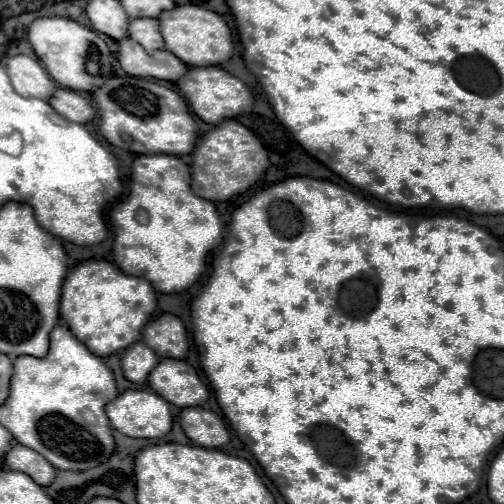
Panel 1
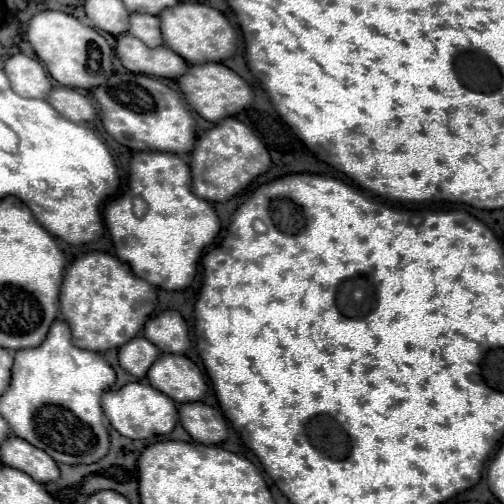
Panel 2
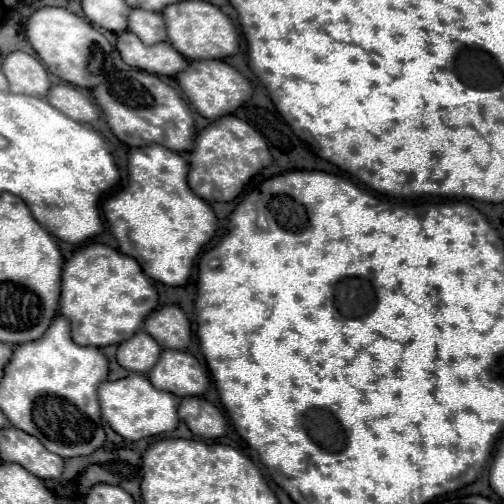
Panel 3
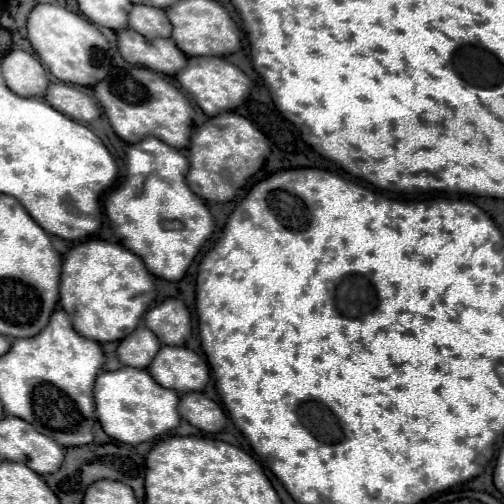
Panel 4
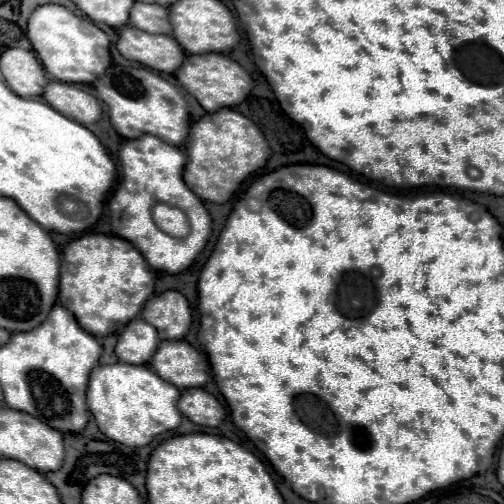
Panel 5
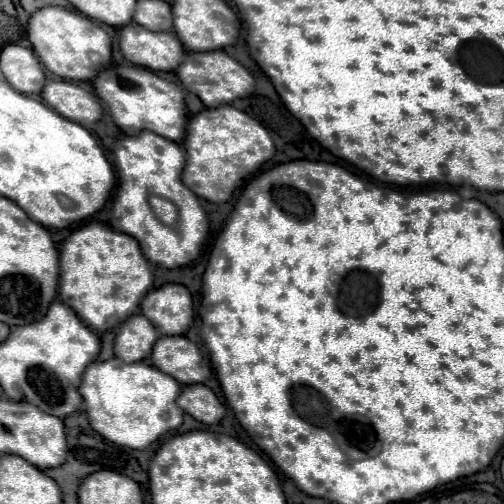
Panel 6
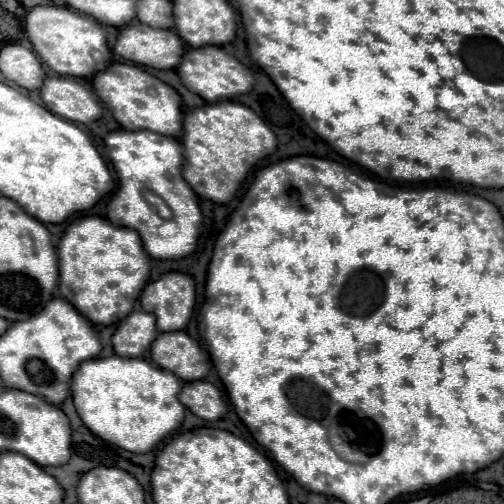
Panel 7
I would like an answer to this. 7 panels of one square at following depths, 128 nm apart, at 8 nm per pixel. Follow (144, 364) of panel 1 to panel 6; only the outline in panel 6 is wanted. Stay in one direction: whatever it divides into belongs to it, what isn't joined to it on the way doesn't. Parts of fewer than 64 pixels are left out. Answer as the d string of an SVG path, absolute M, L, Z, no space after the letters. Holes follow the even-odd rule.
M142 314L130 316L118 330L114 352L124 362L140 362L150 356L156 342L156 330Z

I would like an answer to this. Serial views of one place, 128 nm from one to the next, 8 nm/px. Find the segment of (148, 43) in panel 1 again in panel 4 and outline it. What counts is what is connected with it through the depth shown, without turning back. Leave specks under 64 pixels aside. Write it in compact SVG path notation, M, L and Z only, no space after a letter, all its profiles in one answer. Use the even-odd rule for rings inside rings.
M136 4L132 8L130 18L128 18L128 26L148 40L170 38L170 30L172 30L164 10L148 8L148 6L140 6L140 4Z

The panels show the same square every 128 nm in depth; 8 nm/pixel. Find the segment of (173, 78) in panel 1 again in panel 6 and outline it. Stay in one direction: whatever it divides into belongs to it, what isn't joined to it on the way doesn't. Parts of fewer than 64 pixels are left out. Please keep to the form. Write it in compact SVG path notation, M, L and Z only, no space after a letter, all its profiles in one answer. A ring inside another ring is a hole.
M136 22L120 28L120 50L128 62L156 72L176 70L186 56L174 32L152 32Z

